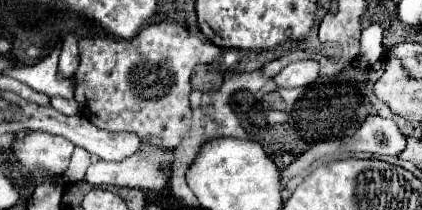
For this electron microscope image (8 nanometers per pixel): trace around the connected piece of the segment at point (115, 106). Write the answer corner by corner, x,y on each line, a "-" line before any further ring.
160,21
160,23
152,23
148,27
142,29
142,33
138,33
136,37
124,41
124,39
112,39
112,37
94,37
94,39
80,39
78,41
78,49
80,49
80,65
74,73
74,99
76,103
80,105
80,111
84,113
84,117
88,117
96,127
100,129
106,129
106,131
128,131
128,133
136,133
142,141
150,141
158,147
168,147
168,149
174,149
182,137
188,133
188,127
190,127
190,101
188,101
188,95
190,95
190,73
194,69
196,63
200,61
212,61
216,57
220,57
224,53
224,49
216,47
214,43
210,43
208,39
198,39
194,35
188,33
186,27
178,25
176,21

